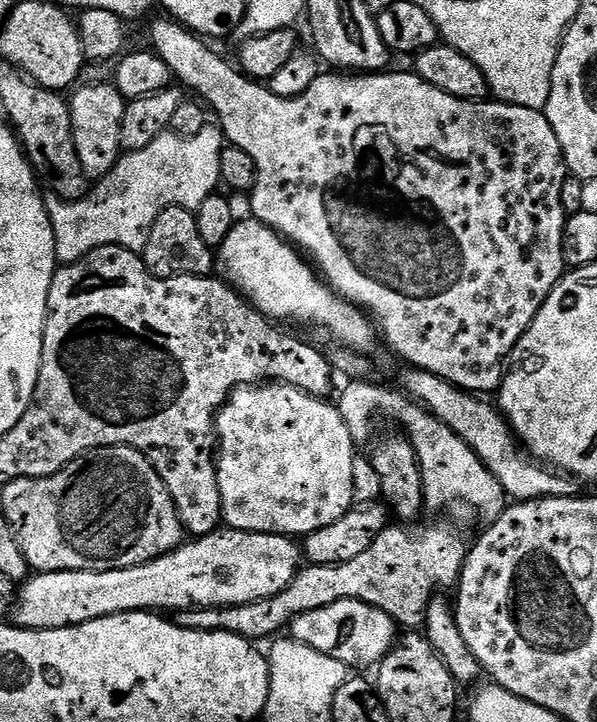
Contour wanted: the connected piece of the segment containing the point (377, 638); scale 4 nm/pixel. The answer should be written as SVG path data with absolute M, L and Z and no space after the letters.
M343 600L334 602L322 610L310 610L310 614L294 618L290 625L290 636L291 639L302 642L330 658L338 658L338 662L342 662L350 670L356 670L356 668L368 668L371 664L372 667L379 665L398 639L398 625L390 618L390 614L386 614L380 608L357 600Z

